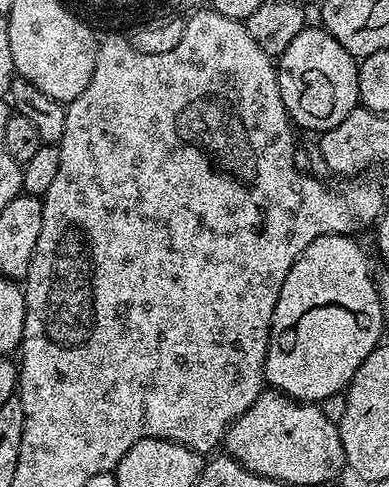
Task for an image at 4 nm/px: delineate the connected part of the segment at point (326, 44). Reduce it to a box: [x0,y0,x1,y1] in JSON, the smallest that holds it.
[277,24,359,132]

